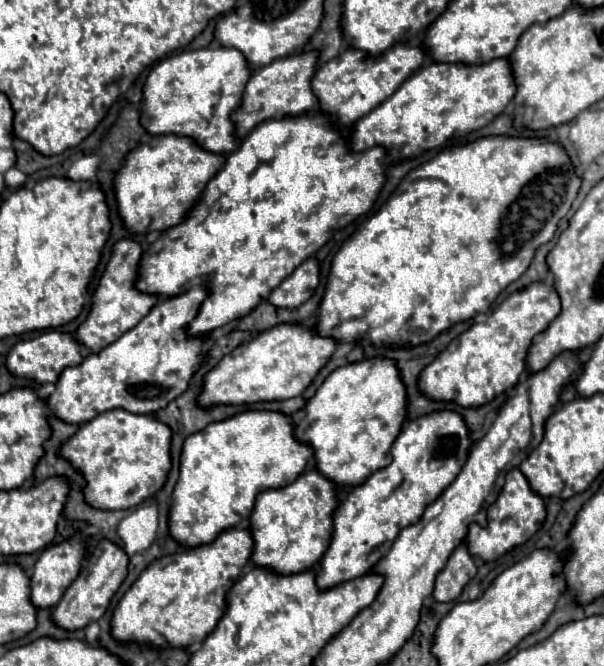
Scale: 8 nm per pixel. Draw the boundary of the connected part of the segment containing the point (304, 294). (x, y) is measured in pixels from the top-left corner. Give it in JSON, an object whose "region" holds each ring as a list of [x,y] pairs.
{"region":[[[306,259],[290,277],[286,277],[286,281],[282,281],[282,285],[278,285],[278,289],[274,289],[274,293],[270,293],[268,301],[282,309],[296,309],[312,297],[318,281],[320,269],[316,259]]]}

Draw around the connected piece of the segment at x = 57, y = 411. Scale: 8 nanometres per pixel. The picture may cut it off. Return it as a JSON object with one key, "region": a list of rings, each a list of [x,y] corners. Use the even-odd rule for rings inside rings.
{"region":[[[194,287],[172,299],[162,299],[150,313],[118,341],[100,353],[84,357],[82,365],[64,369],[58,375],[54,393],[46,399],[46,407],[64,423],[80,425],[94,419],[102,411],[124,409],[130,413],[150,415],[164,409],[180,393],[186,391],[190,377],[206,361],[202,349],[204,337],[188,337],[184,327],[196,317],[206,291]]]}

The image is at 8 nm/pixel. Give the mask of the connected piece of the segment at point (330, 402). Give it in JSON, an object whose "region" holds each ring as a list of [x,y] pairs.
{"region":[[[368,359],[332,371],[308,399],[294,437],[314,451],[314,469],[336,487],[356,487],[390,461],[388,451],[406,417],[406,389],[390,359]]]}

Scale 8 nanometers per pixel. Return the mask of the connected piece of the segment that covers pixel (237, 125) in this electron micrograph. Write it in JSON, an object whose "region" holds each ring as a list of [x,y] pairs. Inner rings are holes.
{"region":[[[302,53],[294,57],[284,57],[276,59],[270,65],[252,71],[242,101],[238,109],[230,115],[234,123],[234,137],[236,141],[244,139],[256,125],[268,121],[268,119],[278,119],[278,117],[296,117],[302,113],[310,113],[316,109],[318,99],[312,95],[310,89],[310,79],[316,69],[316,53]]]}

